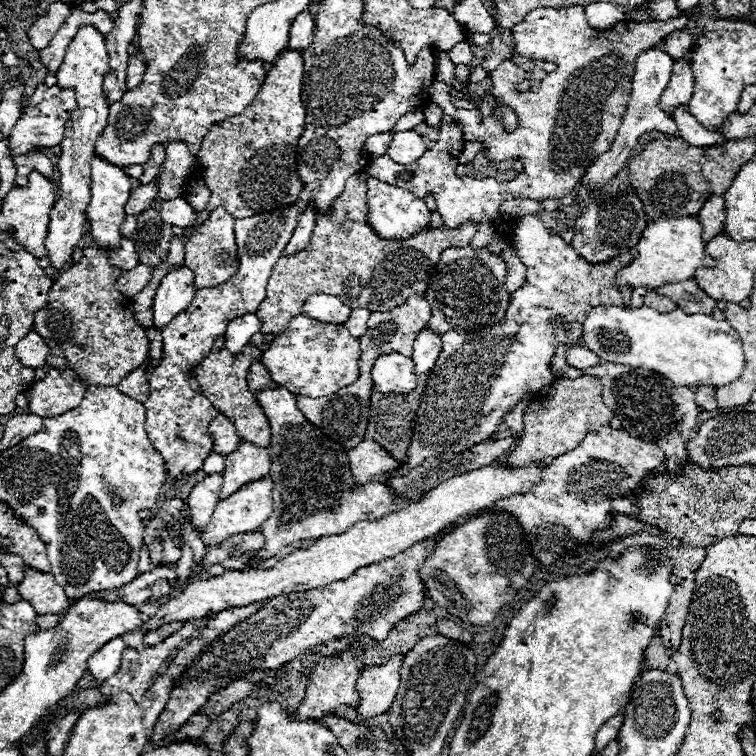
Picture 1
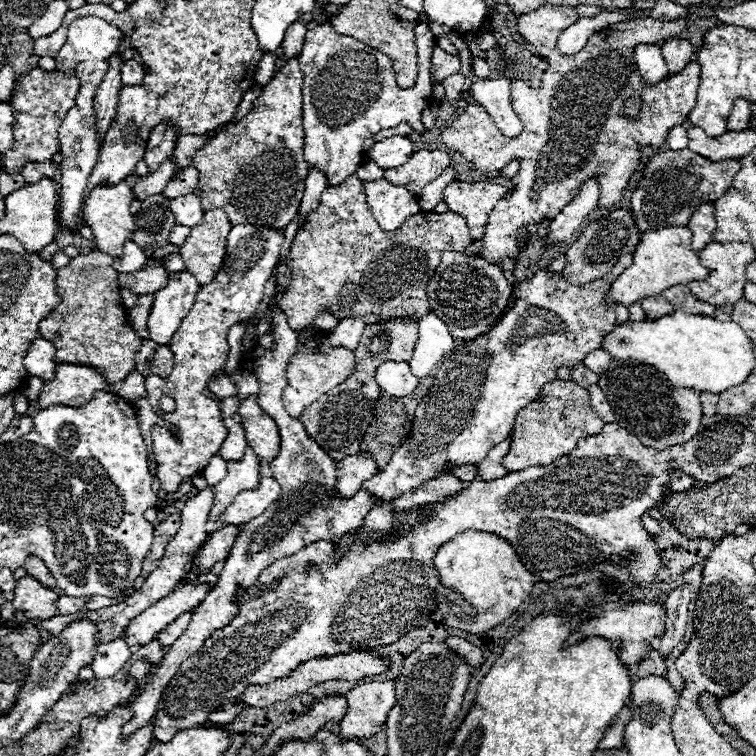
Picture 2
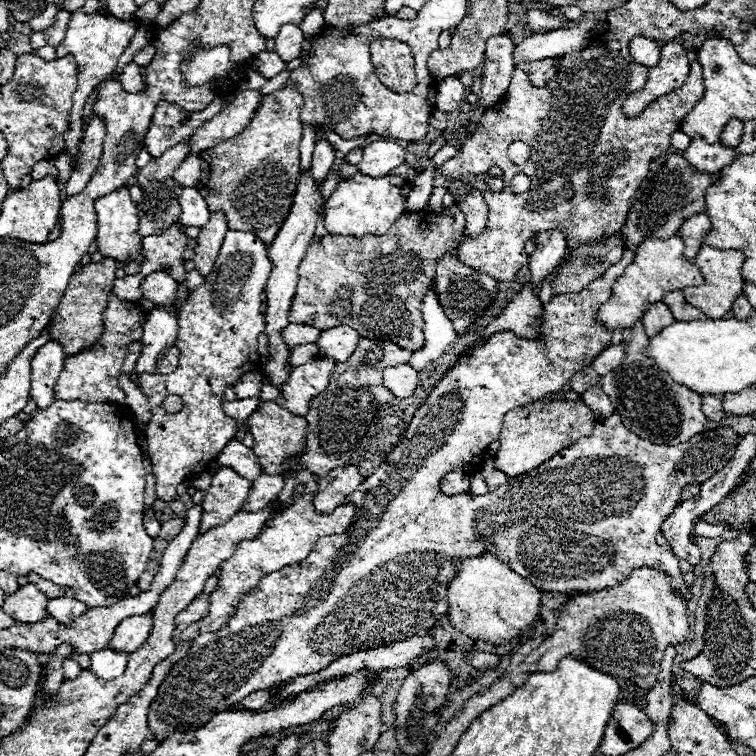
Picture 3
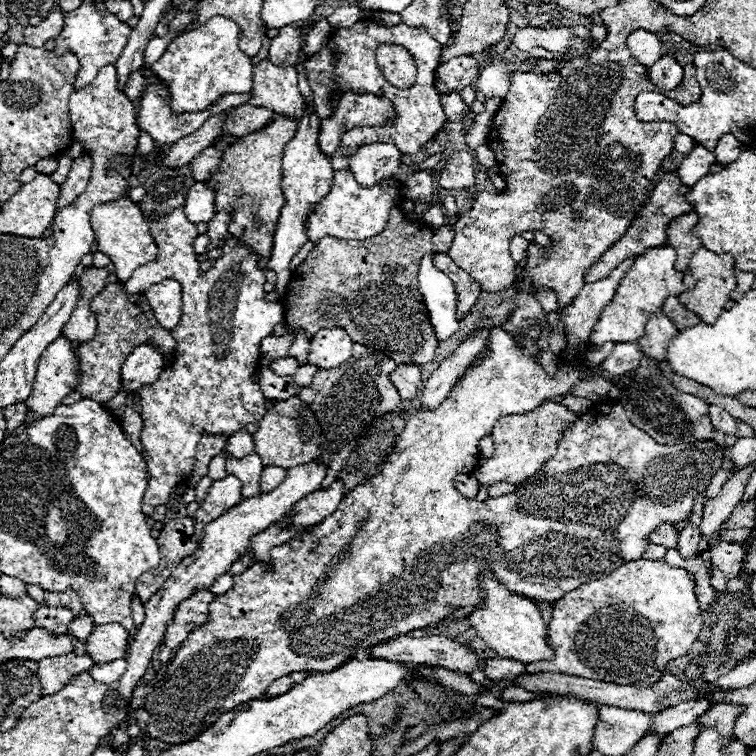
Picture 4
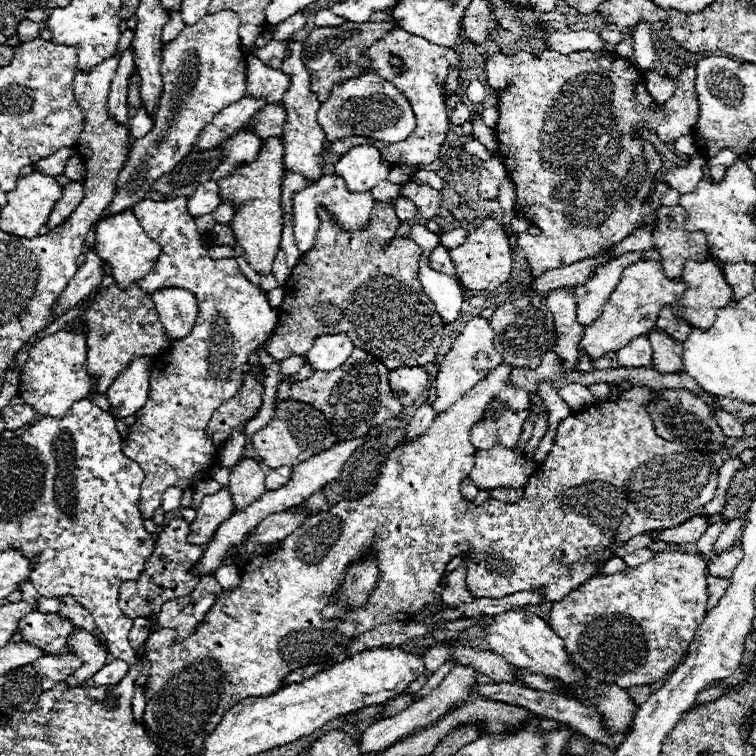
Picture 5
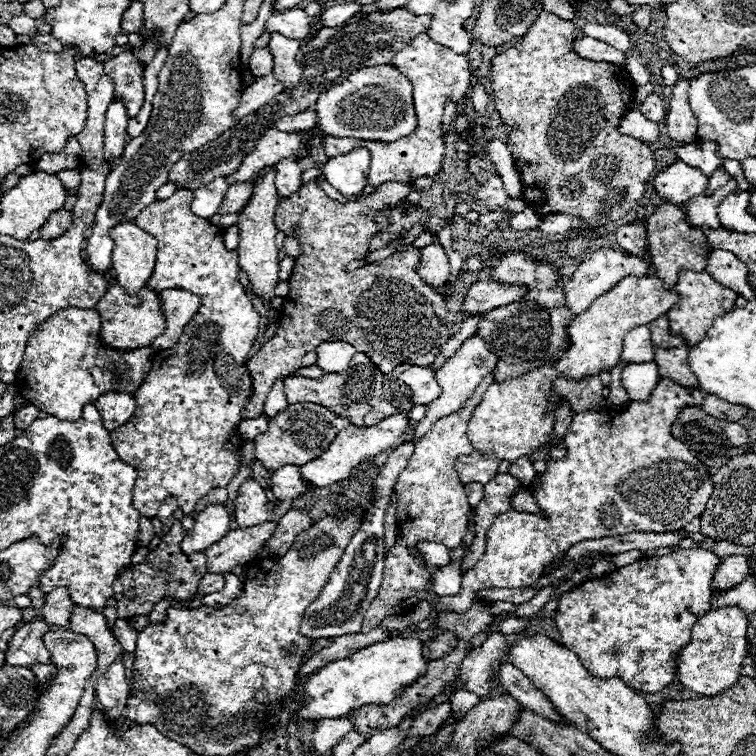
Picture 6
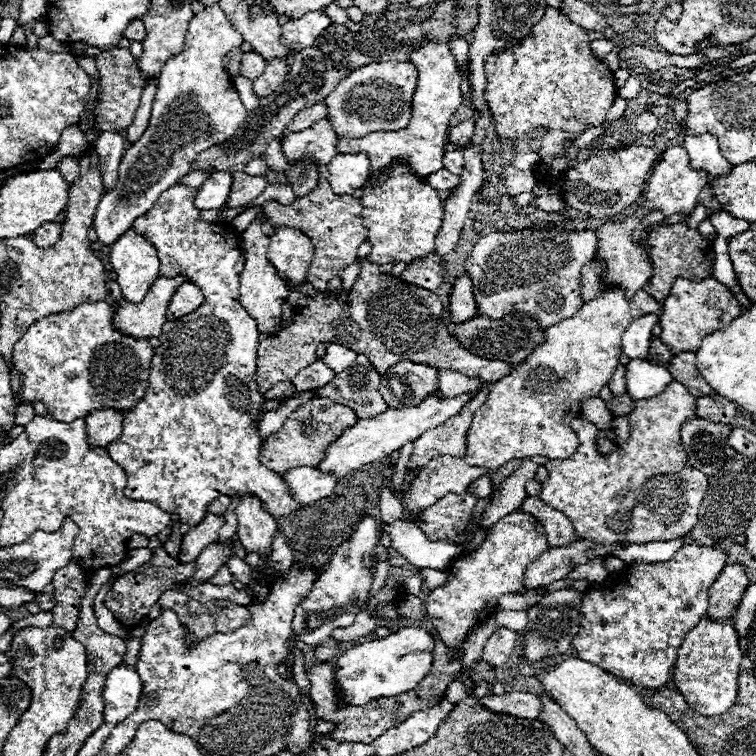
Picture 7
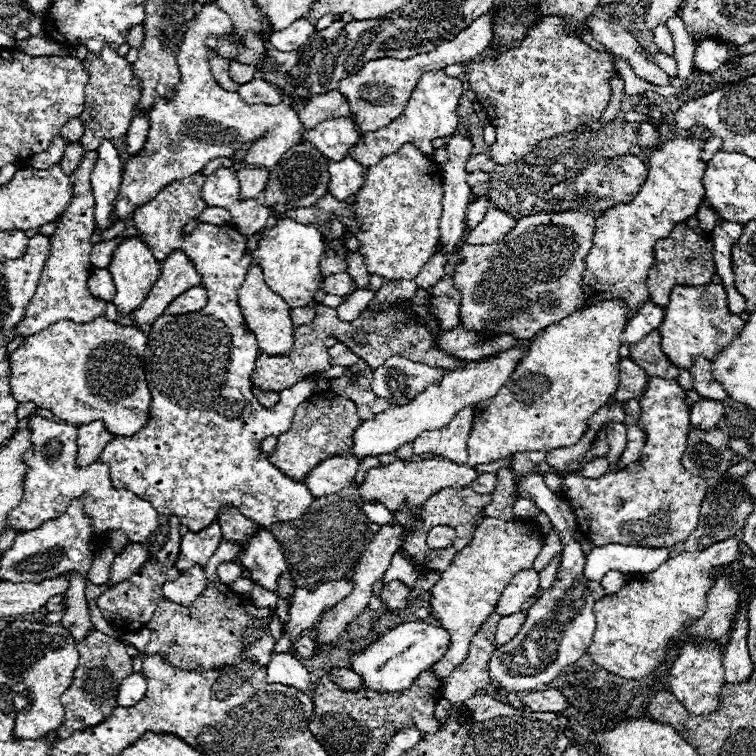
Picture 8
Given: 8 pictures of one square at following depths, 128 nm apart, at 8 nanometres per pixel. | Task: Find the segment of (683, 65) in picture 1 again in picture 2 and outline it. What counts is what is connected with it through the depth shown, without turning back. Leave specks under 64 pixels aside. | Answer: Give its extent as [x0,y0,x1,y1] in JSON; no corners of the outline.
[384,10,700,240]

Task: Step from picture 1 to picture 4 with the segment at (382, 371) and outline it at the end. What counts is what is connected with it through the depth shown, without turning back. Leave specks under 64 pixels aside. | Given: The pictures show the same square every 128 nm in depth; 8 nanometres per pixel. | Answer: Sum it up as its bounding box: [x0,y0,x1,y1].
[390,364,422,400]

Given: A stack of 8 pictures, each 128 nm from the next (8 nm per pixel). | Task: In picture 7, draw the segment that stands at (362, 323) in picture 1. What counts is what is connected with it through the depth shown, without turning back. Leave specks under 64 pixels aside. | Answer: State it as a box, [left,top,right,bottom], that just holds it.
[322,344,356,374]

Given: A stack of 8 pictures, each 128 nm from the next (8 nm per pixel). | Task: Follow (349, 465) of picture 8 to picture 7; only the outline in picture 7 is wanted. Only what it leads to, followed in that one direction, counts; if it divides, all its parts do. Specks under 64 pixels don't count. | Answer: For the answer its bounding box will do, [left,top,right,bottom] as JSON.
[282,466,338,504]

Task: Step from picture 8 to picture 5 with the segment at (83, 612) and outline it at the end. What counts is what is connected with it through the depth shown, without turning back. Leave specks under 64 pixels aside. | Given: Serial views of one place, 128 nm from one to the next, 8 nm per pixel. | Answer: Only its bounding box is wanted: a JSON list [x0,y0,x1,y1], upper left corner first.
[36,598,60,614]

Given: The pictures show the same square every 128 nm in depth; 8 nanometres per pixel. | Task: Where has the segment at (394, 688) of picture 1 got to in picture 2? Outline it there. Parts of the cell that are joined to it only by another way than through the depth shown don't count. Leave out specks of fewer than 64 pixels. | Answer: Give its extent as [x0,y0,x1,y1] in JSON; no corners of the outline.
[338,682,396,740]

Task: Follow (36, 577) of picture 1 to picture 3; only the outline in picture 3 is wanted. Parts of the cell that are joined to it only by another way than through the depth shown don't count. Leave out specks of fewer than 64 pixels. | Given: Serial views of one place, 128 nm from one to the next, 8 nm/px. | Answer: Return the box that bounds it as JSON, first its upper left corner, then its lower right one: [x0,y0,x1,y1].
[2,584,48,624]

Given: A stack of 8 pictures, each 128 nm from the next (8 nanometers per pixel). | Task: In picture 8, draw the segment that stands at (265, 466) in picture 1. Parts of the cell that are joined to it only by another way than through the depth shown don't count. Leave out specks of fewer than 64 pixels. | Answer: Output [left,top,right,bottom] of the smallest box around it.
[176,522,222,572]

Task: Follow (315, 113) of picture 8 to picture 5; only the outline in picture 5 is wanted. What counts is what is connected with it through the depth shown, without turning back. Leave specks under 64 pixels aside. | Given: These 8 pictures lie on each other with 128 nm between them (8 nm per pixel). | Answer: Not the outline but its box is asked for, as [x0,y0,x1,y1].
[248,104,286,138]

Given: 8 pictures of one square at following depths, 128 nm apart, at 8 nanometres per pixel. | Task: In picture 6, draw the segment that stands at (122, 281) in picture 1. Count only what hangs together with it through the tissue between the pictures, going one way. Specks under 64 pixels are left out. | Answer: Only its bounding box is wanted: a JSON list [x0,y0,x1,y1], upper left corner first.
[152,288,200,350]

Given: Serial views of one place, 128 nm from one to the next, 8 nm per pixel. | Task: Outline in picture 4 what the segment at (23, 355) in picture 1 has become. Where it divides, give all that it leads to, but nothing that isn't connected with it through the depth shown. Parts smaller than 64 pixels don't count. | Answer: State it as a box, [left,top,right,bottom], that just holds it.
[26,336,80,416]

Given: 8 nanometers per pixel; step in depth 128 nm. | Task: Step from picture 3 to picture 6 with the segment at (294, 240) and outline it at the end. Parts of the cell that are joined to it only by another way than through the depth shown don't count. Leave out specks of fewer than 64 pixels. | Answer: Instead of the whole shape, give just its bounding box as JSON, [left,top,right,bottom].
[268,32,302,88]

